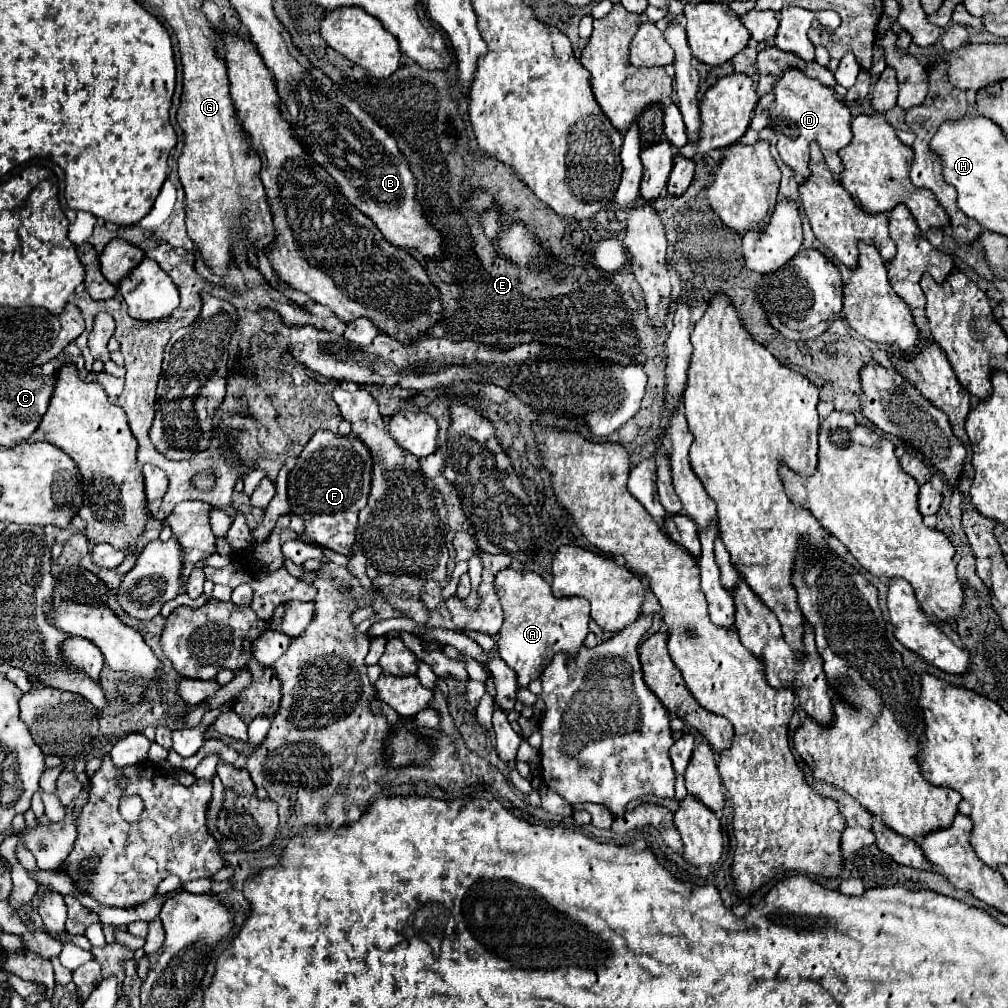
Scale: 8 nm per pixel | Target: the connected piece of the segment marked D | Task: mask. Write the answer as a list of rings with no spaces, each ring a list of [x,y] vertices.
[[[801,70],[785,72],[785,76],[781,76],[781,80],[775,84],[773,92],[775,102],[771,110],[771,128],[779,140],[777,152],[781,160],[799,176],[809,178],[809,144],[817,142],[825,156],[827,168],[833,176],[839,176],[843,172],[839,150],[845,148],[853,138],[849,108],[835,98],[831,88],[805,76]]]

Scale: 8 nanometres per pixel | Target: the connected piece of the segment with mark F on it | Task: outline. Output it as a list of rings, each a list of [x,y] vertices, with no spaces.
[[[315,432],[303,448],[289,474],[291,512],[305,520],[303,542],[327,546],[339,554],[349,554],[355,542],[357,514],[365,508],[371,488],[371,456],[355,436],[337,436],[333,432]]]

